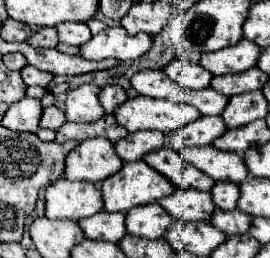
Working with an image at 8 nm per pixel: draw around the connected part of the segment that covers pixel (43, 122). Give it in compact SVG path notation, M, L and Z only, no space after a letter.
M46 107L44 113L42 113L42 119L40 119L40 127L44 129L60 129L60 125L66 123L66 117L64 117L64 111L60 111L58 107Z

